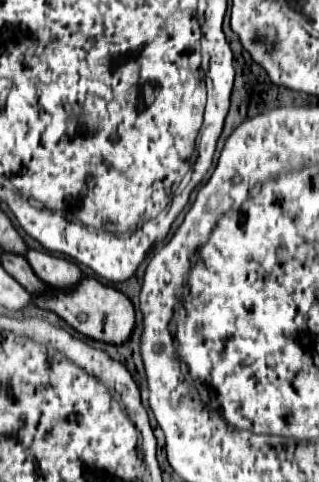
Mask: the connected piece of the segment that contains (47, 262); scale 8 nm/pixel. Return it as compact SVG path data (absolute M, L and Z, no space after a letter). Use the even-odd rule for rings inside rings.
M27 249L25 259L35 271L35 275L51 287L69 289L77 285L79 279L83 279L83 273L79 271L79 267L73 261L67 261L63 257L53 257L49 253Z

